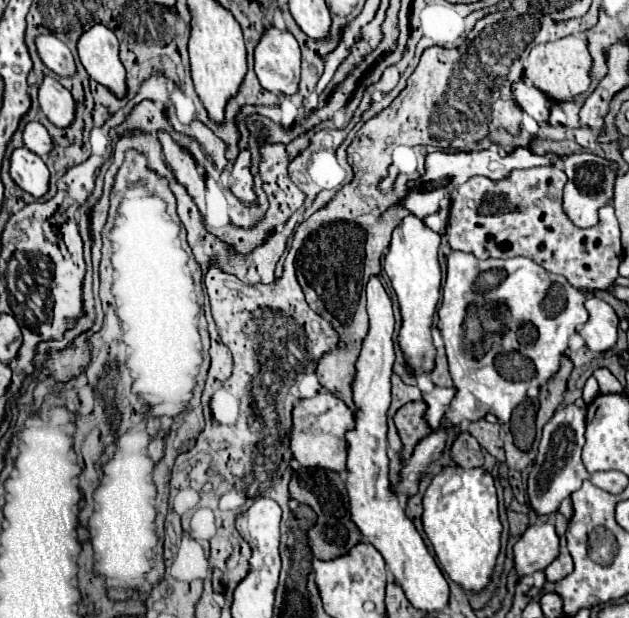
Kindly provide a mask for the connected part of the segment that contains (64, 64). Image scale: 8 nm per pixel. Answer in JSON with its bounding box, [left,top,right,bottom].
[36,35,74,77]

